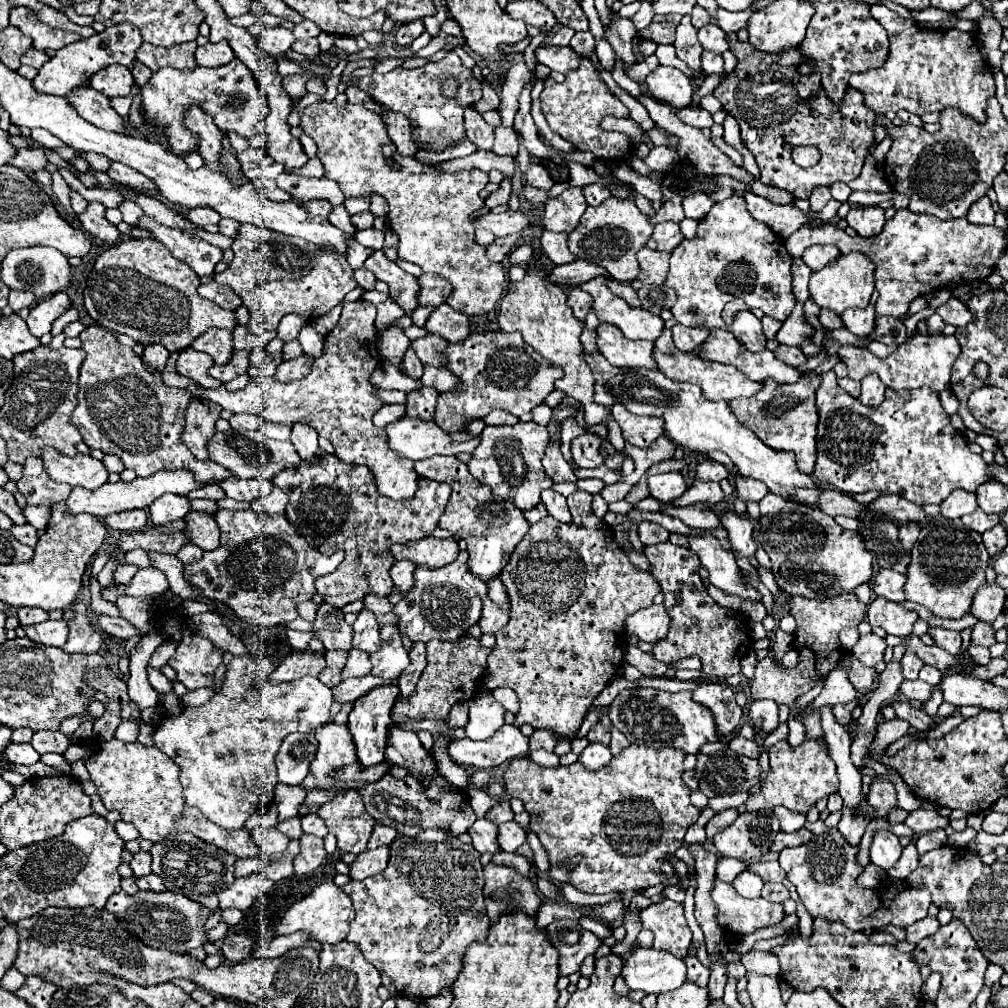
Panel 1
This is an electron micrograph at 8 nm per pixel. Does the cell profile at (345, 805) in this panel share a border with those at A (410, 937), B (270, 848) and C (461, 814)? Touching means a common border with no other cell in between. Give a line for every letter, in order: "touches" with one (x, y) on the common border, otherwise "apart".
A: apart
B: apart
C: touches (364, 807)

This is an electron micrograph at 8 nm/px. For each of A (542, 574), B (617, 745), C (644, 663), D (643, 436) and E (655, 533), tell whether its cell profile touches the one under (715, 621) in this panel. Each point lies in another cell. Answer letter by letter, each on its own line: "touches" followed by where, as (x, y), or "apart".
A: touches (655, 580)
B: apart
C: touches (658, 660)
D: apart
E: touches (656, 543)

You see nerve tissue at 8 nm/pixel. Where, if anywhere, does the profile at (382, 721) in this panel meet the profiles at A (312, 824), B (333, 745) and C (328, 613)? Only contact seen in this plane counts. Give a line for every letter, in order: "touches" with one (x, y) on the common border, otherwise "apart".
A: apart
B: touches (353, 742)
C: apart

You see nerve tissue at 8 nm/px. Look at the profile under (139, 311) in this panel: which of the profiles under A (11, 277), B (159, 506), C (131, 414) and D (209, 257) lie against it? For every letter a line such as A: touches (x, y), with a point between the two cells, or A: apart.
A: apart
B: apart
C: touches (104, 327)
D: touches (176, 257)

